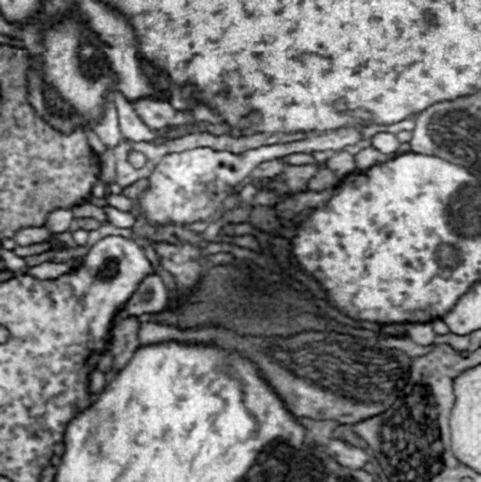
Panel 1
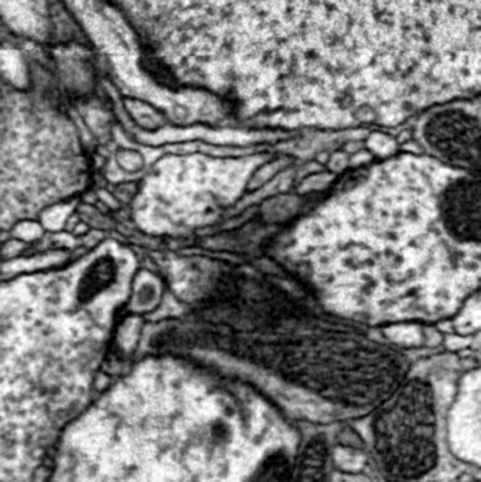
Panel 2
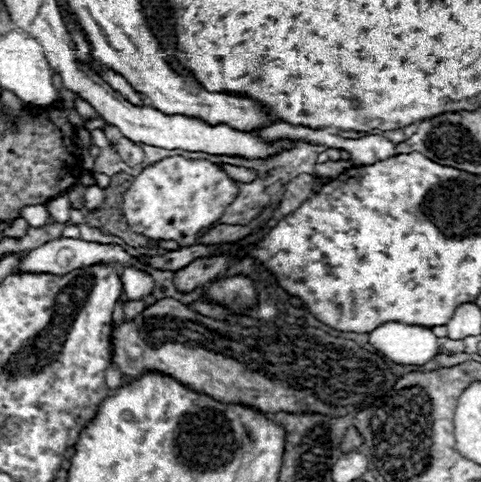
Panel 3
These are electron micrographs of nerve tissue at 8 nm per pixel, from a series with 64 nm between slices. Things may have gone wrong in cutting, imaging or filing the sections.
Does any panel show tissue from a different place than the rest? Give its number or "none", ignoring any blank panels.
none

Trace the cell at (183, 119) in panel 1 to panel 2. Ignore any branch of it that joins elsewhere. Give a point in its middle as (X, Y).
(145, 117)

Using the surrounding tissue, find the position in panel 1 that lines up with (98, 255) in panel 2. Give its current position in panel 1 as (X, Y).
(97, 257)

